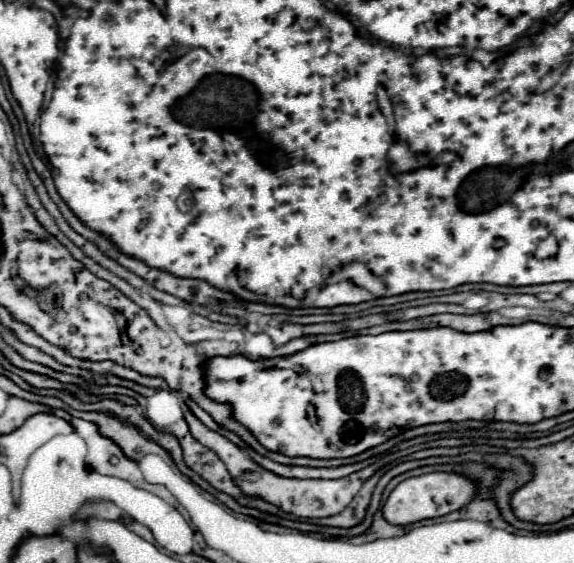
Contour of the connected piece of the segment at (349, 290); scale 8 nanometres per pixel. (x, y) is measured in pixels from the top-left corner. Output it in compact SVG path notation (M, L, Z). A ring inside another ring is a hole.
M351 281L323 285L319 297L315 299L315 307L335 307L335 305L353 305L361 301L373 299L373 293L365 291L363 287L353 285Z

